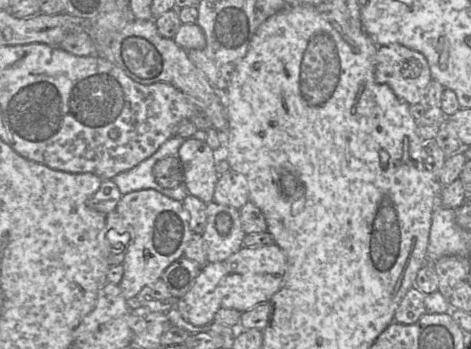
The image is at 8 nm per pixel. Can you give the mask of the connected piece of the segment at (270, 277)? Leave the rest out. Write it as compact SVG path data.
M275 243L240 248L222 262L225 275L220 282L220 304L222 308L235 309L240 313L253 307L269 303L272 296L281 288L287 269L286 255Z

